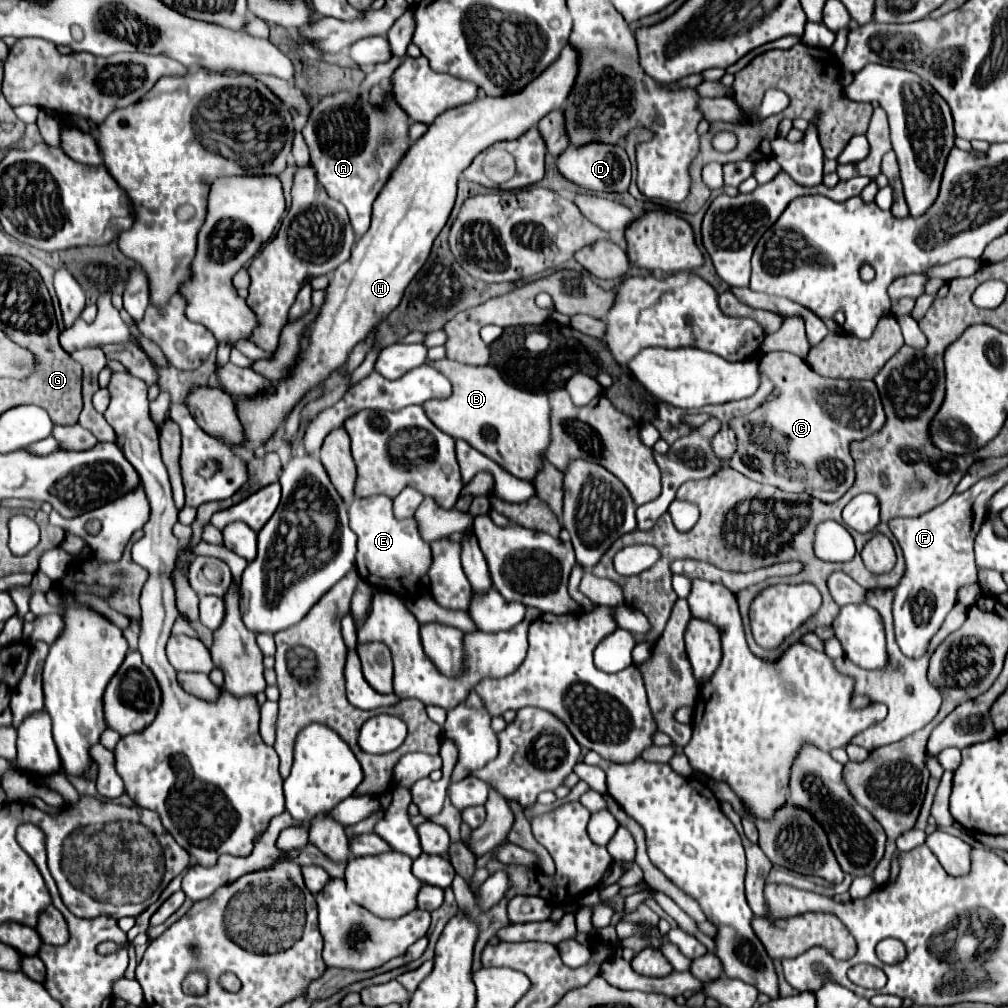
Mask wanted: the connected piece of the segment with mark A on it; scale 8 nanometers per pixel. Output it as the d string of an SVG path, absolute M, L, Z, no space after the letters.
M387 82L383 90L383 104L371 104L369 94L357 92L325 96L311 108L313 112L309 112L303 128L315 176L327 194L347 208L355 238L361 238L367 232L371 204L409 150L409 116L395 102L393 84Z

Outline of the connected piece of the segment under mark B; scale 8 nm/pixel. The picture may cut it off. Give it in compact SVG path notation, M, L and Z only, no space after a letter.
M441 360L429 364L441 368L441 372L445 372L449 380L453 380L453 396L449 396L447 400L429 400L423 404L429 420L445 434L467 440L475 450L497 462L509 474L533 482L535 476L543 470L545 452L551 444L551 404L547 400L547 394L525 392L511 386L509 382L503 380L503 376L495 366L469 366L469 364L459 364L455 360Z

